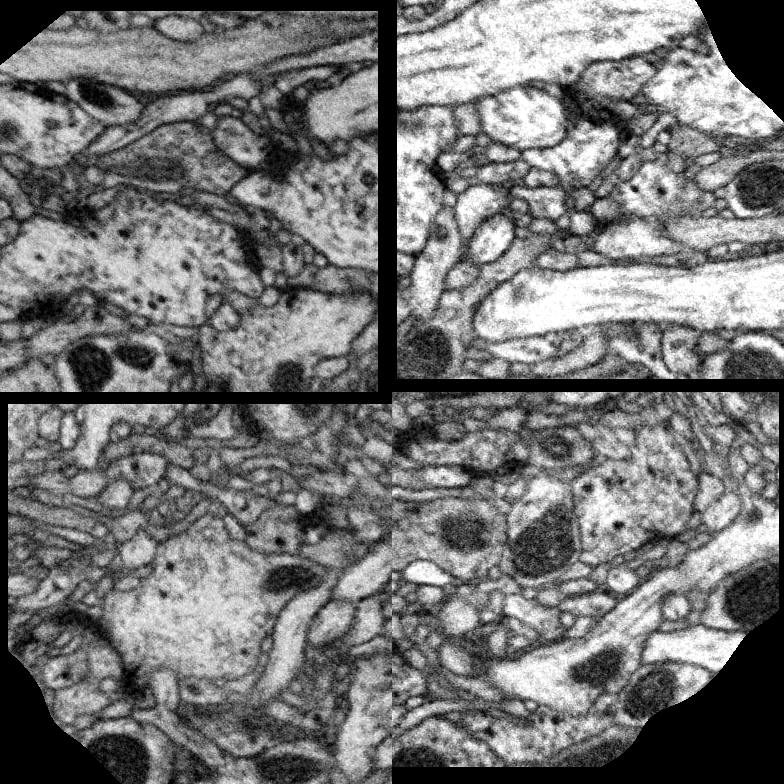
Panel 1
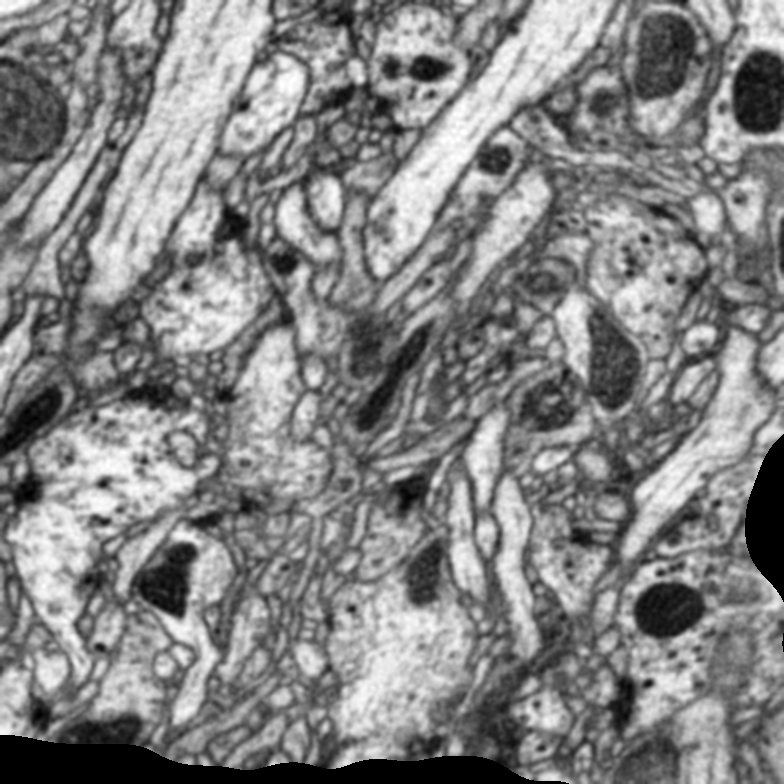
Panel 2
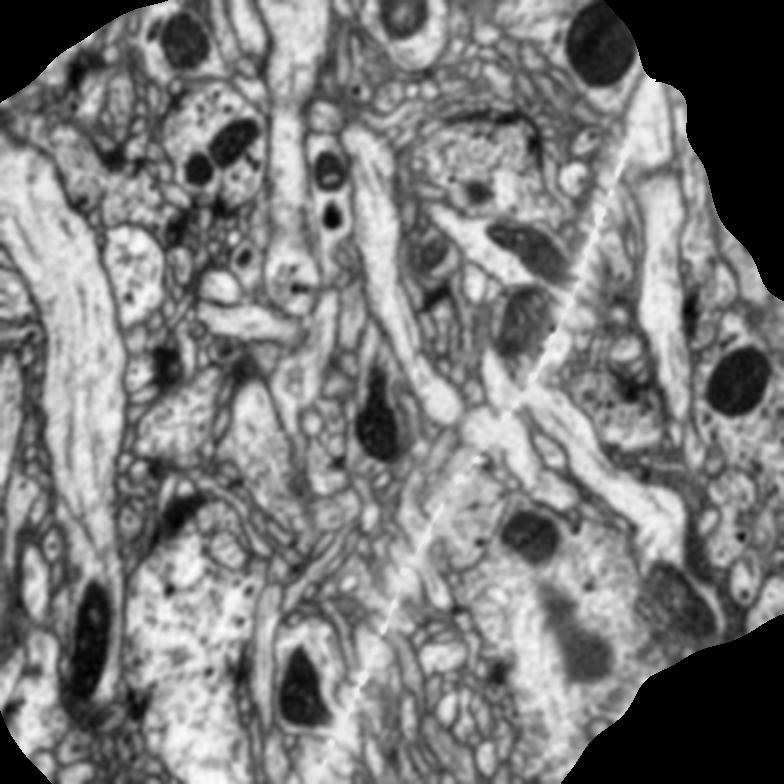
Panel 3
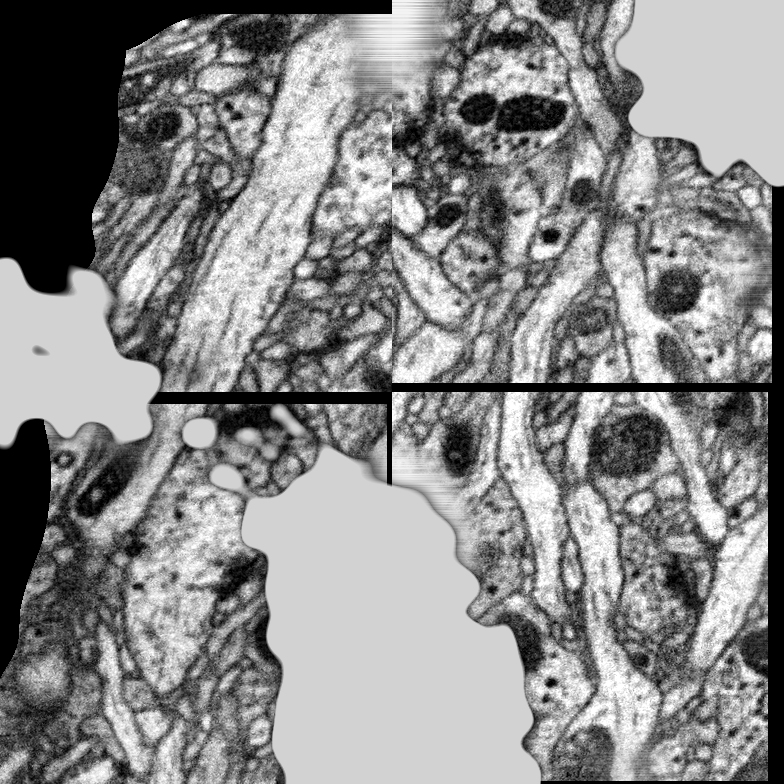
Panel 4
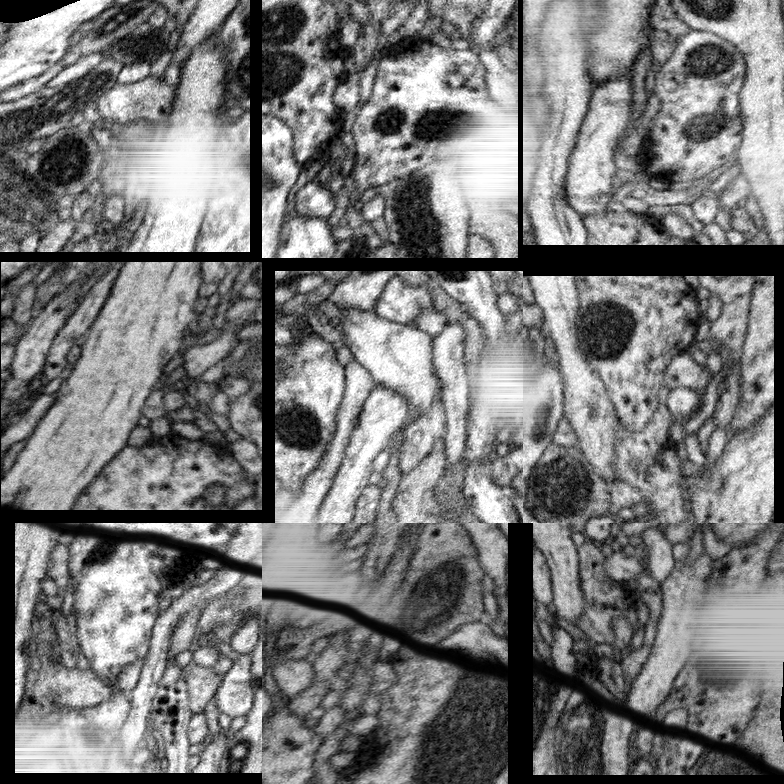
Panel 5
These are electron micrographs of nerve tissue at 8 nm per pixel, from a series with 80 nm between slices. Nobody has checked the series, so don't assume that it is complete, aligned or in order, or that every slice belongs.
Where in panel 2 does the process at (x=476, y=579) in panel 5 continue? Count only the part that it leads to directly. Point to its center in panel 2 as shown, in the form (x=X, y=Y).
(x=394, y=532)

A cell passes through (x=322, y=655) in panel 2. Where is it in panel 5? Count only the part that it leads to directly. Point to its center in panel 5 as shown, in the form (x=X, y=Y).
(x=295, y=676)

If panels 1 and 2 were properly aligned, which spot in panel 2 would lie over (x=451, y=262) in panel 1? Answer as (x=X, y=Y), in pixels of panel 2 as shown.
(x=310, y=271)

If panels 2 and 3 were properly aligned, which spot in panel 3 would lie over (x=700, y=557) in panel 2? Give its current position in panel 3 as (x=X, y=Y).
(x=732, y=319)

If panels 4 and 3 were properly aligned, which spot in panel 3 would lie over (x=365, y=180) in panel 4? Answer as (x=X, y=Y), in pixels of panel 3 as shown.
(x=139, y=281)

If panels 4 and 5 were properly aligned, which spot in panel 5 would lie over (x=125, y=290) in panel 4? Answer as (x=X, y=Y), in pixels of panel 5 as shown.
(x=34, y=329)

